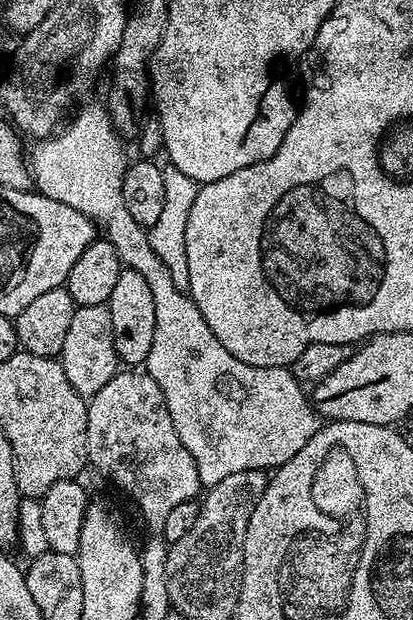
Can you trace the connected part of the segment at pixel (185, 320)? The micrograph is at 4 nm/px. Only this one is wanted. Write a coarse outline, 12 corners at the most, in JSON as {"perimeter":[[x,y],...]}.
{"perimeter":[[105,108],[28,157],[156,303],[144,369],[203,486],[288,463],[320,427],[289,368],[228,355],[124,207]]}

